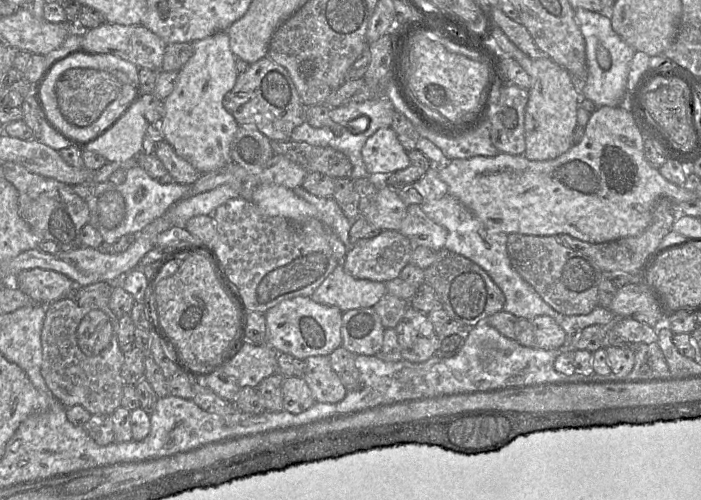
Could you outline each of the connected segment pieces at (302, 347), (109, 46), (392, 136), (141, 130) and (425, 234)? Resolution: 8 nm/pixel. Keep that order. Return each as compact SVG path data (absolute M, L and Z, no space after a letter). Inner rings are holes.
M307 296L283 300L264 314L266 344L277 353L289 354L300 360L329 356L342 343L342 314L339 308L319 304Z
M104 23L97 28L81 31L83 31L82 47L78 48L78 50L84 51L87 54L110 54L131 62L138 68L146 68L153 71L161 70L164 52L167 44L159 36L157 36L155 33L153 33L143 25L120 25Z
M391 127L380 128L367 139L362 158L369 175L377 178L405 169L410 164L408 152Z
M139 96L108 130L89 142L84 150L97 152L107 162L133 159L142 153L147 125Z
M419 204L408 205L399 231L414 246L428 247L434 251L444 248L447 230L429 218Z

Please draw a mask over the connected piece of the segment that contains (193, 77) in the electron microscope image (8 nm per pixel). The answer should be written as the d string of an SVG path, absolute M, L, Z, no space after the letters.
M227 31L217 32L192 45L192 56L178 71L174 89L164 100L164 116L159 128L178 156L205 174L232 164L230 146L239 124L224 108L223 98L234 87L239 73Z

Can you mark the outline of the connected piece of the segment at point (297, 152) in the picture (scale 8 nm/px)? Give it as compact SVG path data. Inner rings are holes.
M271 141L275 155L283 155L309 172L320 172L333 178L350 178L353 166L349 158L342 152L329 146L314 146L299 141Z

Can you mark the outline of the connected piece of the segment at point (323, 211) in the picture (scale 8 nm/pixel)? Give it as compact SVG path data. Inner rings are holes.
M302 186L294 188L293 191L317 208L321 222L338 236L347 250L353 245L349 238L349 231L353 221L345 216L333 197L322 198L315 196Z

